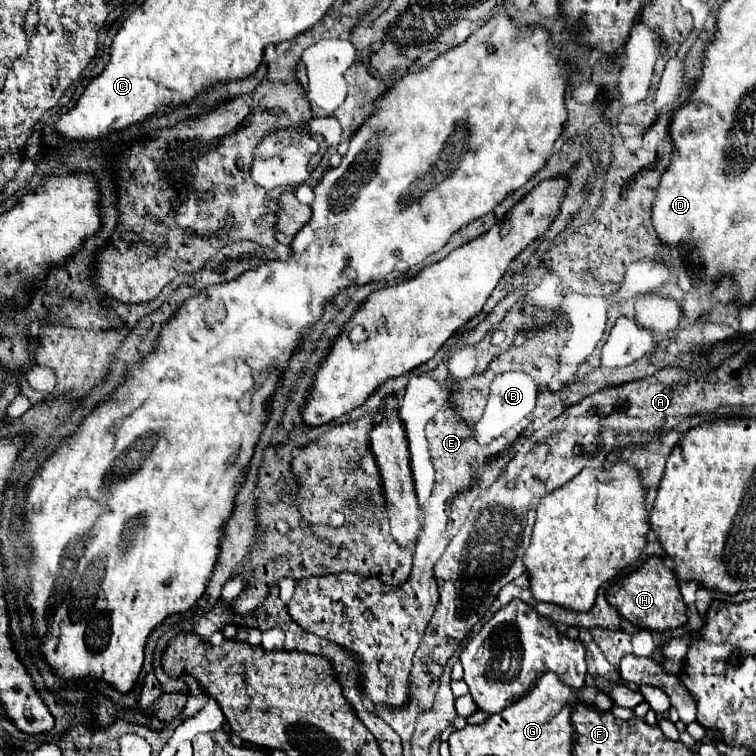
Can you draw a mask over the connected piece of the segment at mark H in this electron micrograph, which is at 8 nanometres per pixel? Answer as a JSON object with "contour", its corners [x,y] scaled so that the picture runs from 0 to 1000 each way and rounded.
{"contour":[[[868,734],[857,737],[854,745],[844,755],[836,755],[817,774],[812,774],[812,779],[807,779],[804,795],[807,795],[807,800],[815,803],[815,808],[828,821],[833,821],[836,827],[841,827],[847,832],[876,837],[876,835],[894,832],[894,829],[902,829],[910,824],[907,798],[902,792],[897,766],[894,766],[892,755],[878,750],[876,739]]]}

